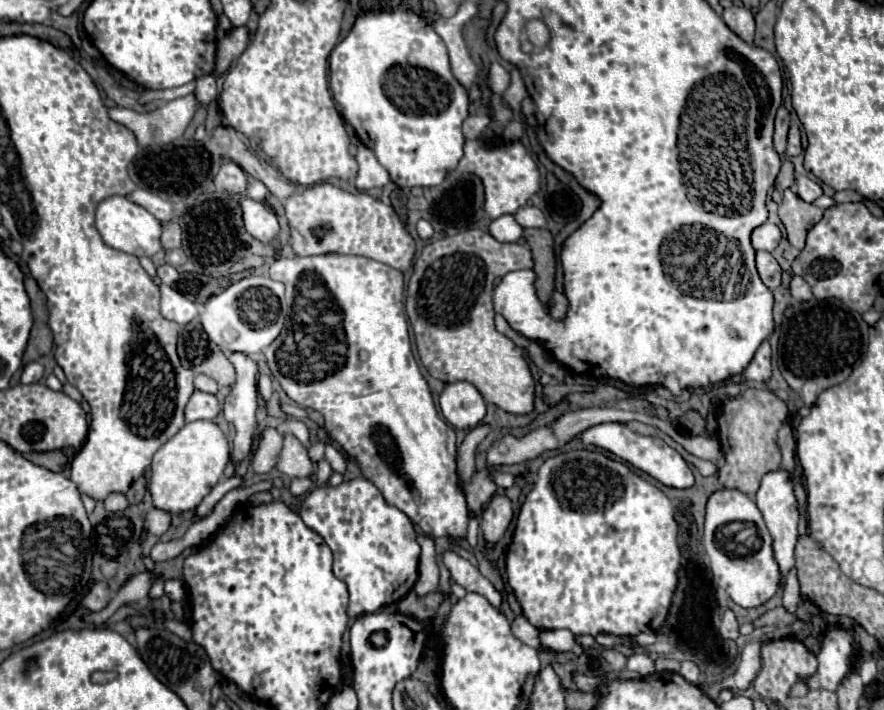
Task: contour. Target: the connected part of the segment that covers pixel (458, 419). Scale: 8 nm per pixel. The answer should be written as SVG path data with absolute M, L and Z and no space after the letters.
M452 382L440 394L440 412L454 428L474 428L486 414L486 402L470 382Z

